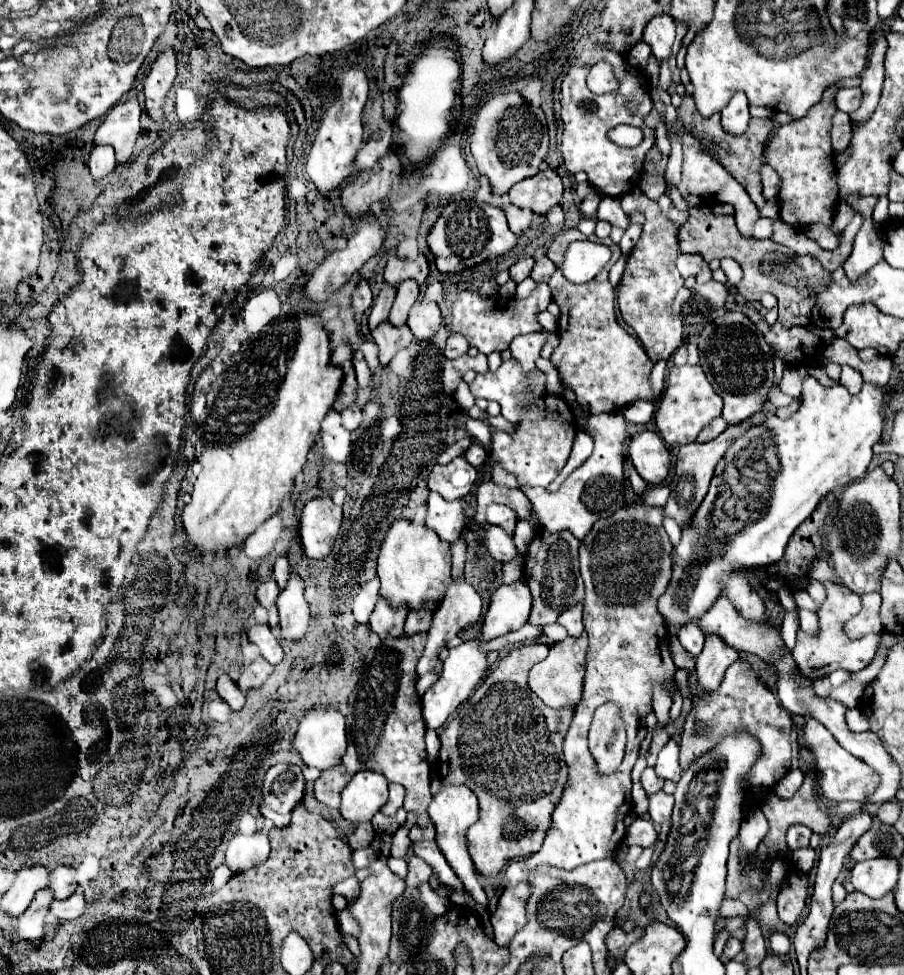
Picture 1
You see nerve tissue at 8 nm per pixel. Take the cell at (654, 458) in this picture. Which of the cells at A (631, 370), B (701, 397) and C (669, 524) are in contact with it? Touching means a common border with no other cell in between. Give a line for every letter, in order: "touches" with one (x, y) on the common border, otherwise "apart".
A: apart
B: touches (662, 438)
C: apart

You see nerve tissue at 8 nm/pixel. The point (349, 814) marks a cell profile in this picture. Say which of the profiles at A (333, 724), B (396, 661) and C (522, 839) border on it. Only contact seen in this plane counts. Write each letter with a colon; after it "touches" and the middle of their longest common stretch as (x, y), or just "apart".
A: apart
B: touches (356, 773)
C: apart

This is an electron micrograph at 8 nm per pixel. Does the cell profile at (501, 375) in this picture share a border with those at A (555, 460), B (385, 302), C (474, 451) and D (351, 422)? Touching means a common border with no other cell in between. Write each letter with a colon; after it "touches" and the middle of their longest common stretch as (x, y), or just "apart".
A: touches (523, 414)
B: apart
C: apart
D: apart

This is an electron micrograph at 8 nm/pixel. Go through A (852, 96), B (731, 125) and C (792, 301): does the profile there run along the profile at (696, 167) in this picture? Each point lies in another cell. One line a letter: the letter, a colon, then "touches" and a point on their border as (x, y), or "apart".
A: apart
B: apart
C: touches (739, 230)

